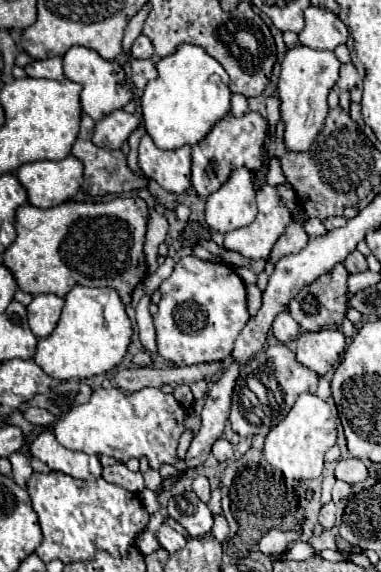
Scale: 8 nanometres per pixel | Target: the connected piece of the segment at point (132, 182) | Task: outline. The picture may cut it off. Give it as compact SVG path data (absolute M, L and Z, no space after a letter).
M82 115L80 121L80 133L78 139L72 147L72 155L78 157L84 163L84 191L90 195L106 195L106 193L124 193L124 191L134 191L134 189L142 189L148 183L140 177L136 177L128 165L126 165L126 155L122 151L108 151L102 147L96 147L92 143L92 133L94 133L94 119L90 119L90 115Z

